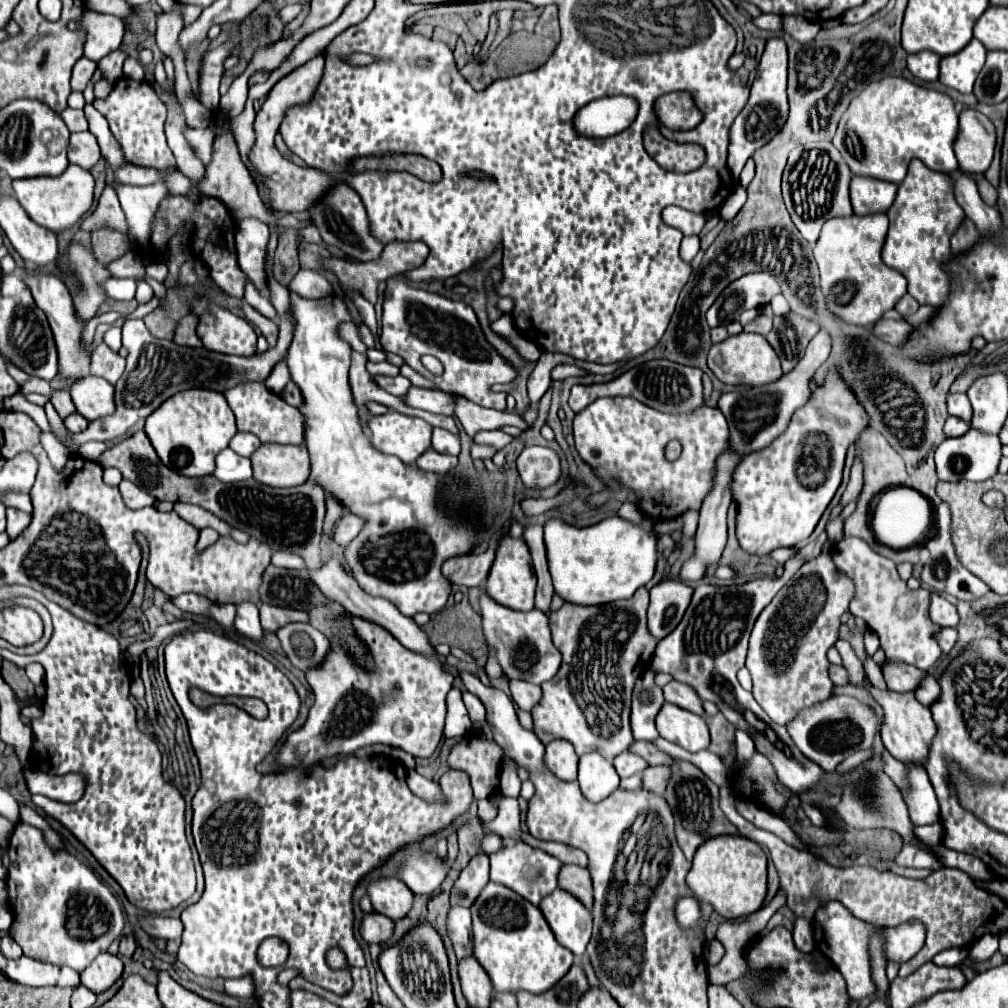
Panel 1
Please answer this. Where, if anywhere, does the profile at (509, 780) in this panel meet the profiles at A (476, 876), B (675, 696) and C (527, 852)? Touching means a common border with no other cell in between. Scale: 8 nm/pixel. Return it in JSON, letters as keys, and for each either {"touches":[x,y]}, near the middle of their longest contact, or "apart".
{"A":"apart","B":"apart","C":"apart"}

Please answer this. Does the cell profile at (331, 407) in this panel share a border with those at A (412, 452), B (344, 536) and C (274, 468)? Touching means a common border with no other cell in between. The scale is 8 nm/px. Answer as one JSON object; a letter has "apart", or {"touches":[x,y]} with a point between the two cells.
{"A":{"touches":[387,454]},"B":{"touches":[359,531]},"C":{"touches":[309,460]}}

